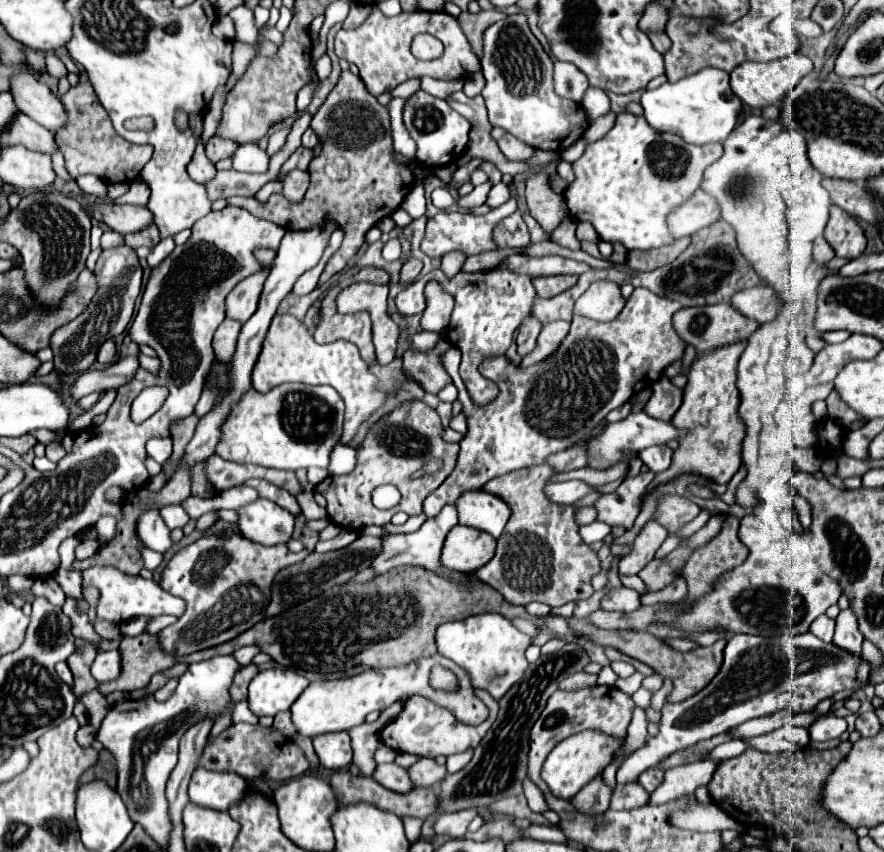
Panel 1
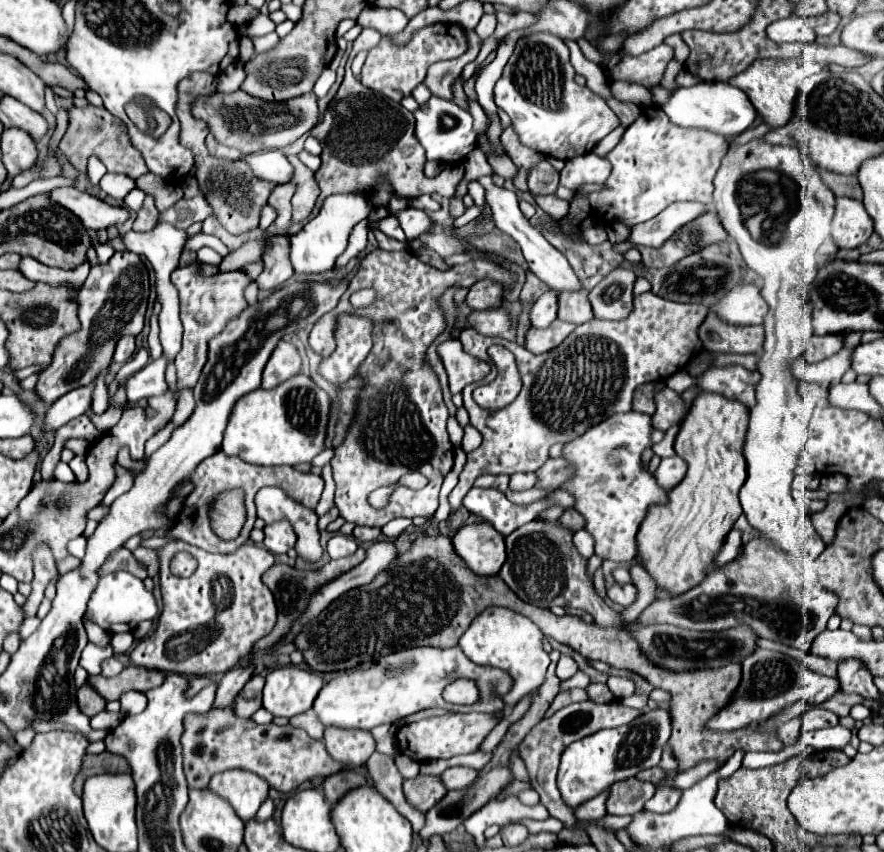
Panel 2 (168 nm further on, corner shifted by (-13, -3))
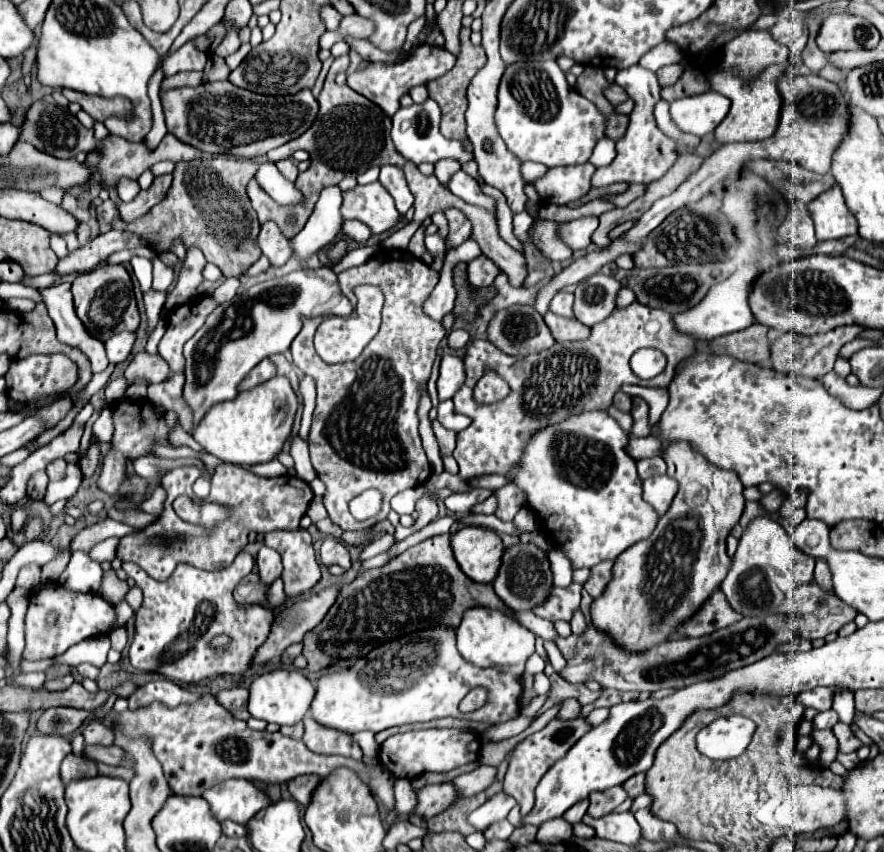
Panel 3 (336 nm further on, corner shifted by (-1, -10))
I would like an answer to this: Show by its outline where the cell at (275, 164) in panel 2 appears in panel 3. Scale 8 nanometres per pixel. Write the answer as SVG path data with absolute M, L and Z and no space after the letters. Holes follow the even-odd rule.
M262 161L256 171L258 185L280 205L294 205L302 199L292 181L288 181L272 161Z

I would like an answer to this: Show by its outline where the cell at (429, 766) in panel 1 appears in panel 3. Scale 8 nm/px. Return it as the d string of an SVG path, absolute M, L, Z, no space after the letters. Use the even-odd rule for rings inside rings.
M480 765L480 767L476 767L476 769L470 771L470 773L458 775L458 777L452 781L452 785L456 787L458 795L462 795L462 797L472 797L472 795L484 791L484 789L494 781L494 775L496 775L496 767Z

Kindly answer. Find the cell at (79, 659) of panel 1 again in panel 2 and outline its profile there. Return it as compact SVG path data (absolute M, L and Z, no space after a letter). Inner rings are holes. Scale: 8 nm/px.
M86 684L82 688L78 688L76 700L78 700L78 708L82 708L82 714L86 714L88 718L96 716L98 712L102 712L106 708L104 698L96 690L86 686Z

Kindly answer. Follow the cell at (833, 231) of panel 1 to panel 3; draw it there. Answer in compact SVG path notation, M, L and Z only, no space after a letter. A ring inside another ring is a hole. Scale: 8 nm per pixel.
M840 187L822 193L822 197L810 201L808 207L810 211L814 211L814 227L818 241L858 235L858 225L854 223L854 215L850 215L844 203Z

